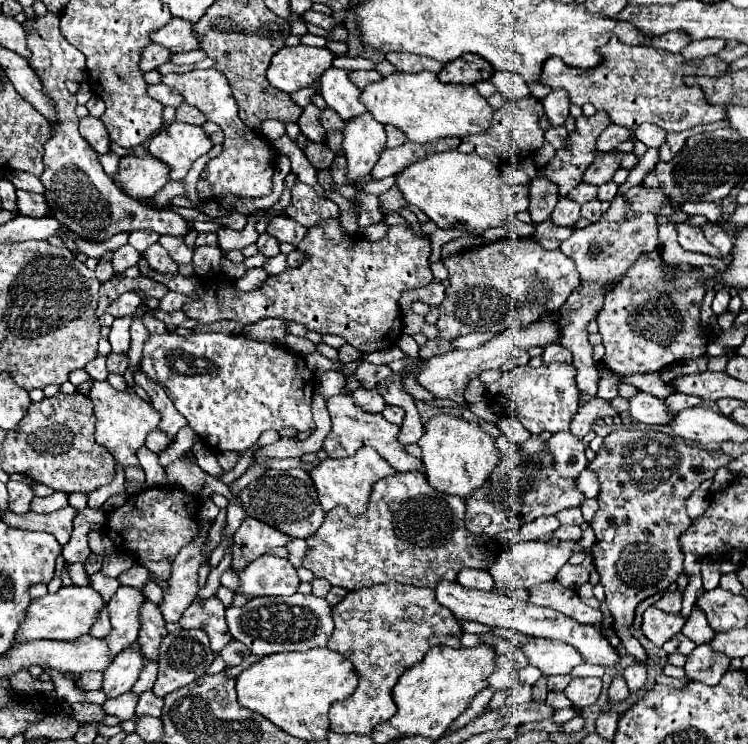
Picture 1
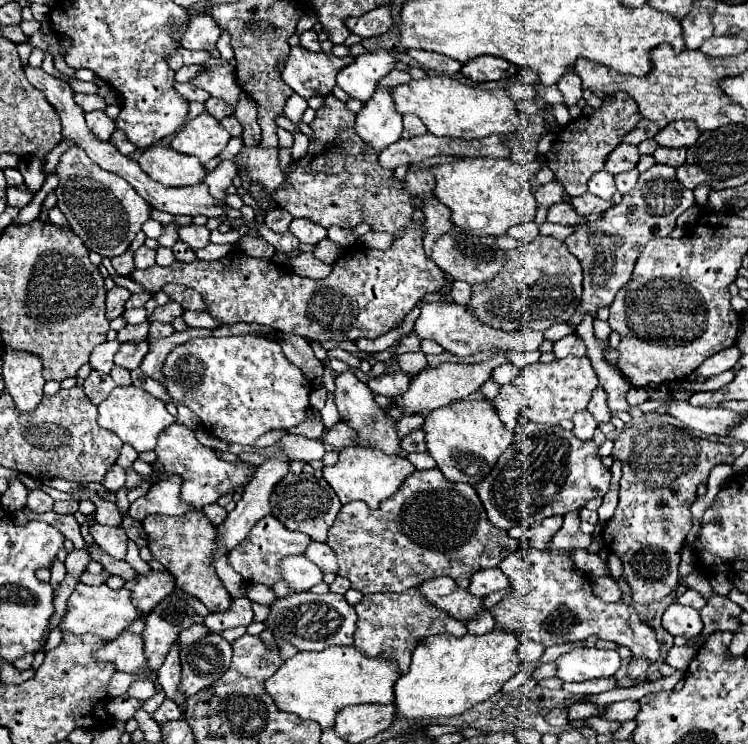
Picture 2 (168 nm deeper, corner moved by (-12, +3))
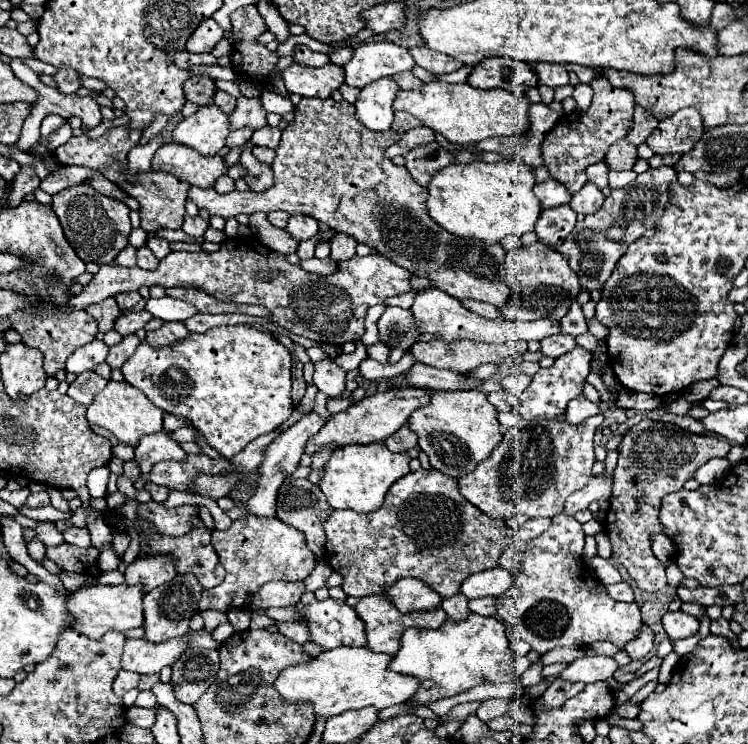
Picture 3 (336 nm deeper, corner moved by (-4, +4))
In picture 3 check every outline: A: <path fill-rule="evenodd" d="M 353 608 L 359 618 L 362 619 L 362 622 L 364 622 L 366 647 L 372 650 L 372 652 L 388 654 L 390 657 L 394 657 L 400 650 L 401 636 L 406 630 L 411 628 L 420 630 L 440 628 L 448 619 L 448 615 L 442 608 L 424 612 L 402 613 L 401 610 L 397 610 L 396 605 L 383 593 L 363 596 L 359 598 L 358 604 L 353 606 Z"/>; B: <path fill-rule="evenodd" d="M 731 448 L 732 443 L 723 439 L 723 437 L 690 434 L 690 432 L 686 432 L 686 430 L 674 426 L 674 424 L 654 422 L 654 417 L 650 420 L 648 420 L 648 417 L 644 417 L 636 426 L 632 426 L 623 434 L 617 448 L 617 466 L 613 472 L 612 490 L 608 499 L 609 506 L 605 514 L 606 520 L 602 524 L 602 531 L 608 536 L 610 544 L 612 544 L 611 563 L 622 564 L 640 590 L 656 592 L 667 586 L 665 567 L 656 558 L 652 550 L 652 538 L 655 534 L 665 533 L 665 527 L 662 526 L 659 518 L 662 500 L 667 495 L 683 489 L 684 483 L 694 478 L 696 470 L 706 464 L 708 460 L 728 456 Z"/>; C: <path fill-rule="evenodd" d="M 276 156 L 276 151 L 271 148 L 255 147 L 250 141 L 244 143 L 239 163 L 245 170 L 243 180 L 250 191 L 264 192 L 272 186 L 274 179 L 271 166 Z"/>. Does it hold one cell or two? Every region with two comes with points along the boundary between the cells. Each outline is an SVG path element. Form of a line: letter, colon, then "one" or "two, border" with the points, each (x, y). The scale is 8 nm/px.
A: one
B: one
C: two, border (255, 147), (251, 150), (253, 156), (261, 163), (270, 166)

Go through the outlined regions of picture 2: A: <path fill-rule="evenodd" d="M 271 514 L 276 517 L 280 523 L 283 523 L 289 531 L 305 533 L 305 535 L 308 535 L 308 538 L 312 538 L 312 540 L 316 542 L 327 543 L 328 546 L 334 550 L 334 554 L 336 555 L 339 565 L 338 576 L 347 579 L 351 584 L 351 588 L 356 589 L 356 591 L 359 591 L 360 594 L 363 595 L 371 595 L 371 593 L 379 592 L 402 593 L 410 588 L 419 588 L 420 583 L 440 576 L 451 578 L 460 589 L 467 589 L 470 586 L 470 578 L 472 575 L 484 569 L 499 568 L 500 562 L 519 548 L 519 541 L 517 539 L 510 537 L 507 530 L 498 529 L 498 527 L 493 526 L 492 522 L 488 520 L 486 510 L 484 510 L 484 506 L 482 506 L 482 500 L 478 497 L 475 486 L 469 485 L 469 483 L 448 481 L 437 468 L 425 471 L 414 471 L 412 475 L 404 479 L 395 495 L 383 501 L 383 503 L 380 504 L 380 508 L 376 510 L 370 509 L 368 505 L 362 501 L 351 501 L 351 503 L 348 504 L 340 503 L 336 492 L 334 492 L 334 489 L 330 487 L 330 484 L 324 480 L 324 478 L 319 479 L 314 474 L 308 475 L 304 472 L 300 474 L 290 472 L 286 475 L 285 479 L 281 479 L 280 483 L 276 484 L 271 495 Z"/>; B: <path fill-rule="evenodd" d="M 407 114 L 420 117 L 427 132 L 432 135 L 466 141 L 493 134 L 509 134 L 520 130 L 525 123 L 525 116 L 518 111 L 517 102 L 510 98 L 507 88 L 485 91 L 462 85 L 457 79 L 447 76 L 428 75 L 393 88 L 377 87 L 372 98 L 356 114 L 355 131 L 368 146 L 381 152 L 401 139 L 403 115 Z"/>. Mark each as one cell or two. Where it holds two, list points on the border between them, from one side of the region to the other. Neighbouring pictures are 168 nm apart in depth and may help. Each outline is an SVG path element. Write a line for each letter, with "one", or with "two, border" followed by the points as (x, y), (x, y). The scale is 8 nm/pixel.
A: two, border (343, 504), (327, 530), (325, 542)
B: two, border (391, 88), (390, 93), (395, 108), (402, 115)

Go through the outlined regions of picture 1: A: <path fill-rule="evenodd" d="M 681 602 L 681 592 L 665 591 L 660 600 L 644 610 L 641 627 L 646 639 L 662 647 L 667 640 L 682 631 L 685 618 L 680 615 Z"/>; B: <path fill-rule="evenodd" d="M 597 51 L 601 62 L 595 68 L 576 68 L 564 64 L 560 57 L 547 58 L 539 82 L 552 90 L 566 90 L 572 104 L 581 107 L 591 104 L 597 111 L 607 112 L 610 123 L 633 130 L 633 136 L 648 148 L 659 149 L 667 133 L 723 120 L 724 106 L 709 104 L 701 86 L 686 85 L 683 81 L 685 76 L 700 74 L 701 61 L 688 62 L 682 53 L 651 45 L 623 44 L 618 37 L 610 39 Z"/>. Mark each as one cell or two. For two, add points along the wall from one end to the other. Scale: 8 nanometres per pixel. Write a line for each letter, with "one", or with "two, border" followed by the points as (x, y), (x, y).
A: two, border (652, 605), (664, 611), (679, 613)
B: two, border (633, 131), (644, 122), (648, 122), (658, 125), (667, 132)

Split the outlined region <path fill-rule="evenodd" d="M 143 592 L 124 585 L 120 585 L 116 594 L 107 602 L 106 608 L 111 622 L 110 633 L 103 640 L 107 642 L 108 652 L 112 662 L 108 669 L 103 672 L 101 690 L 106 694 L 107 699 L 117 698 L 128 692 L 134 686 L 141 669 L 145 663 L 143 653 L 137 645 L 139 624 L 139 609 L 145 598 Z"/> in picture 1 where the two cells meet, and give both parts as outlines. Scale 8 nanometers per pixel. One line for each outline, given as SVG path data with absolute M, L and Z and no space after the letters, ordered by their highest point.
M120 585L116 594L107 602L106 608L111 622L110 633L103 640L107 642L111 659L120 652L137 645L139 609L145 598L143 592Z
M139 645L126 648L112 659L108 669L103 672L101 690L107 699L117 698L134 686L145 663Z

